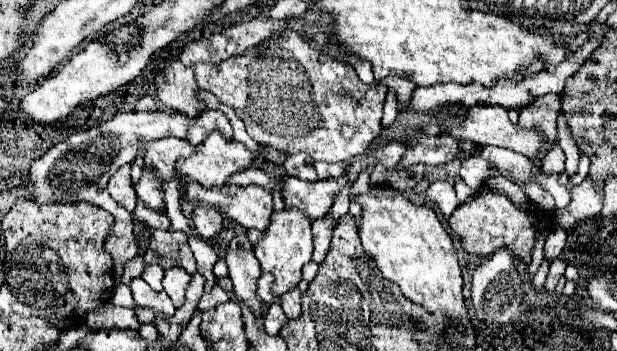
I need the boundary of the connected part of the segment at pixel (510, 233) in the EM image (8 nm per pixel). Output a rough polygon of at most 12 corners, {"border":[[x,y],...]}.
{"border":[[482,185],[448,219],[466,253],[530,265],[552,213]]}

